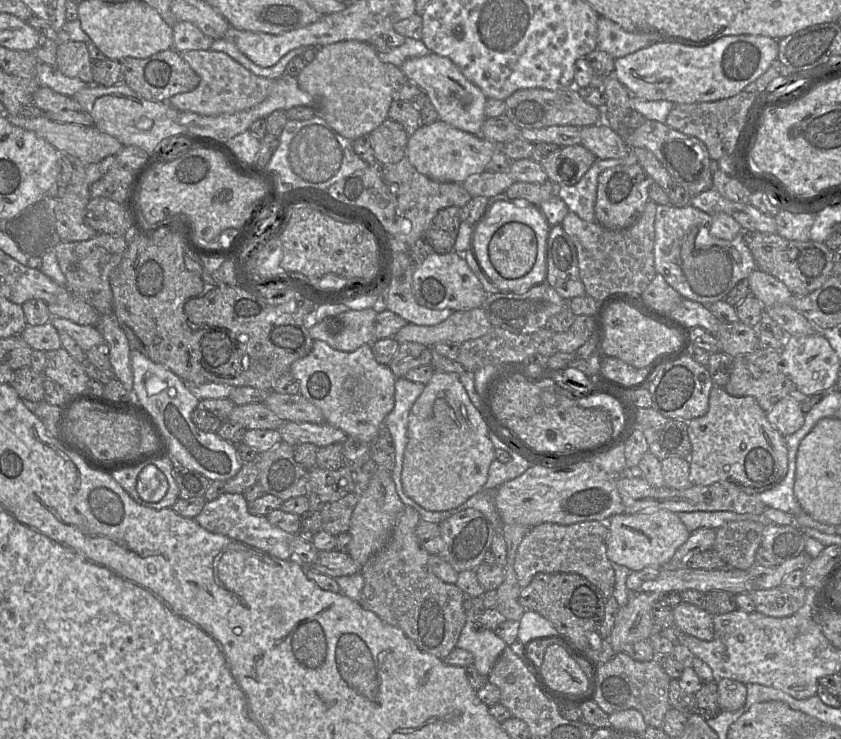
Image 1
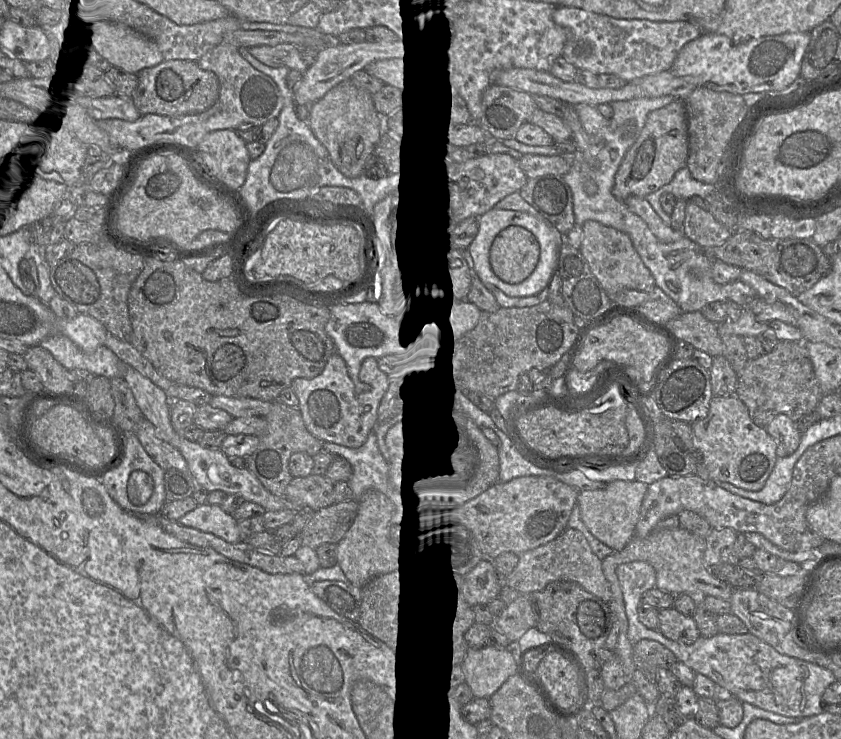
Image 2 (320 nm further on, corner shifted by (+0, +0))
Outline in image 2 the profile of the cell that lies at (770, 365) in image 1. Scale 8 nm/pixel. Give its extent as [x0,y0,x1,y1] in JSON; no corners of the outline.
[735,341,824,428]

